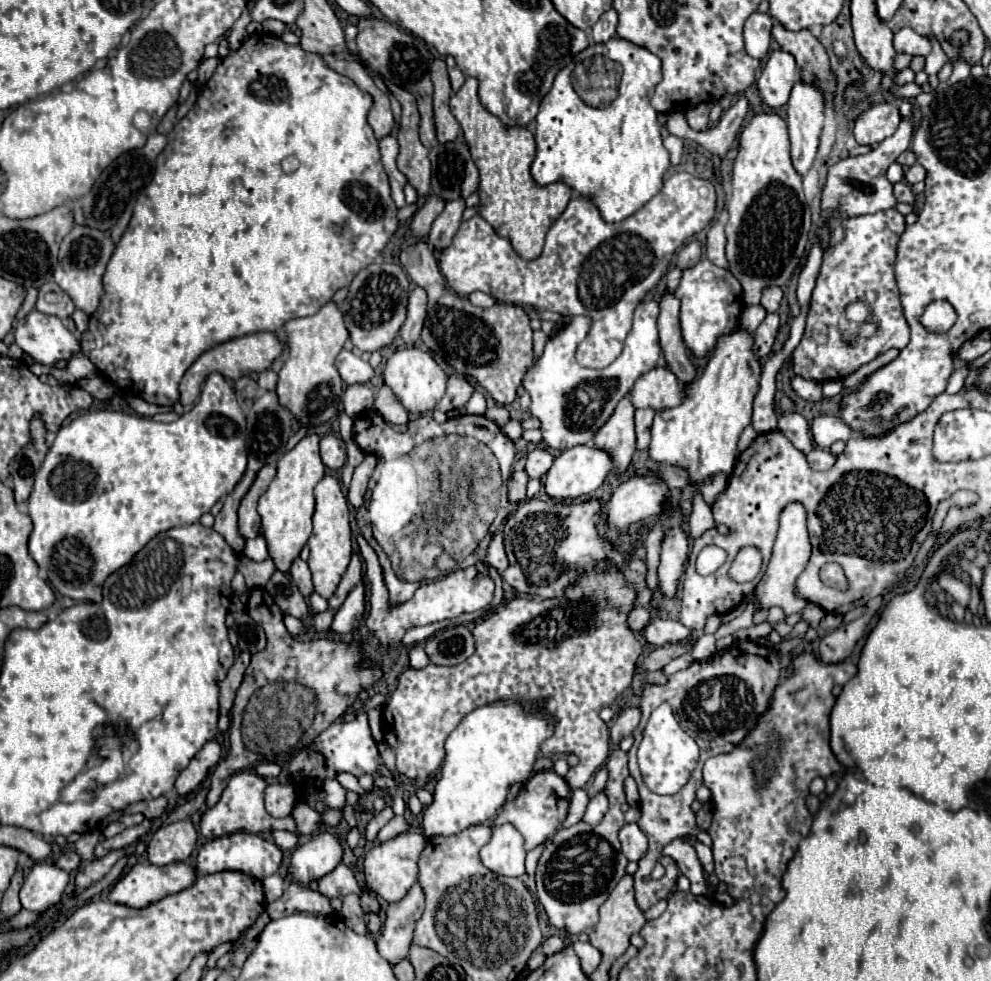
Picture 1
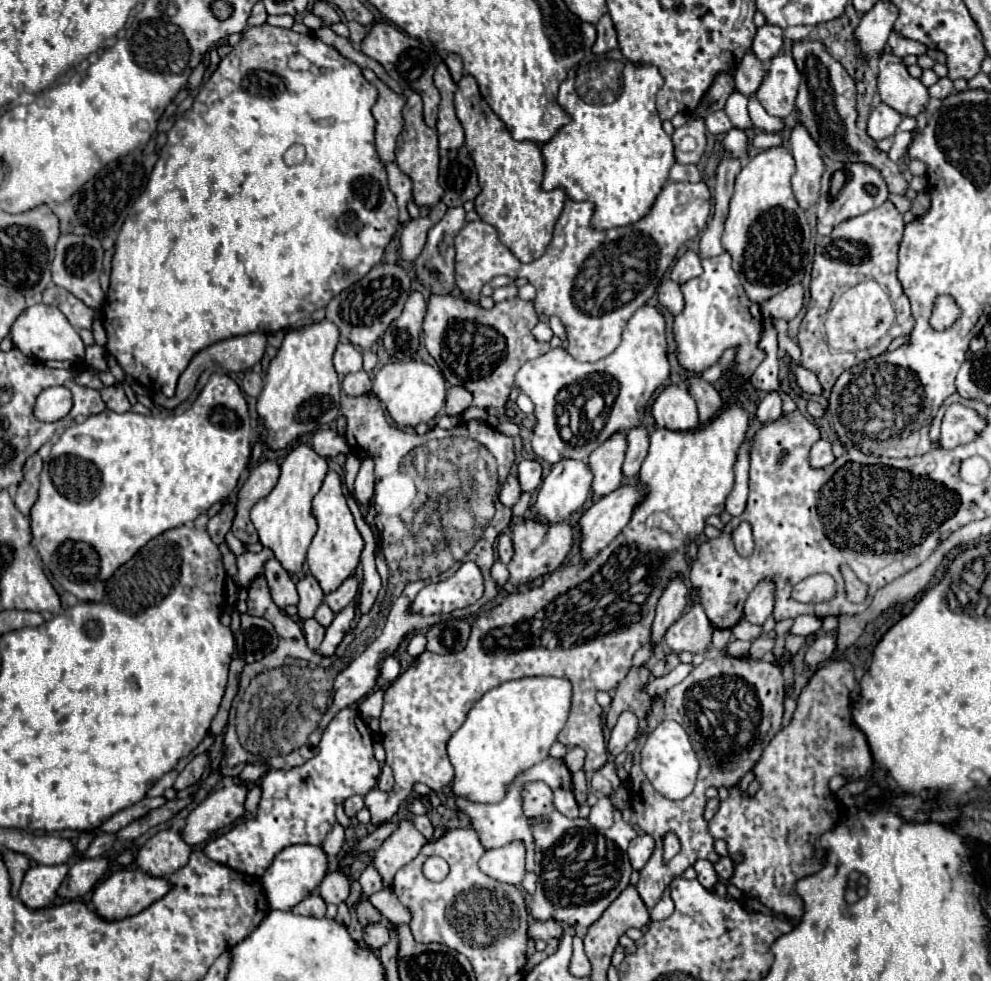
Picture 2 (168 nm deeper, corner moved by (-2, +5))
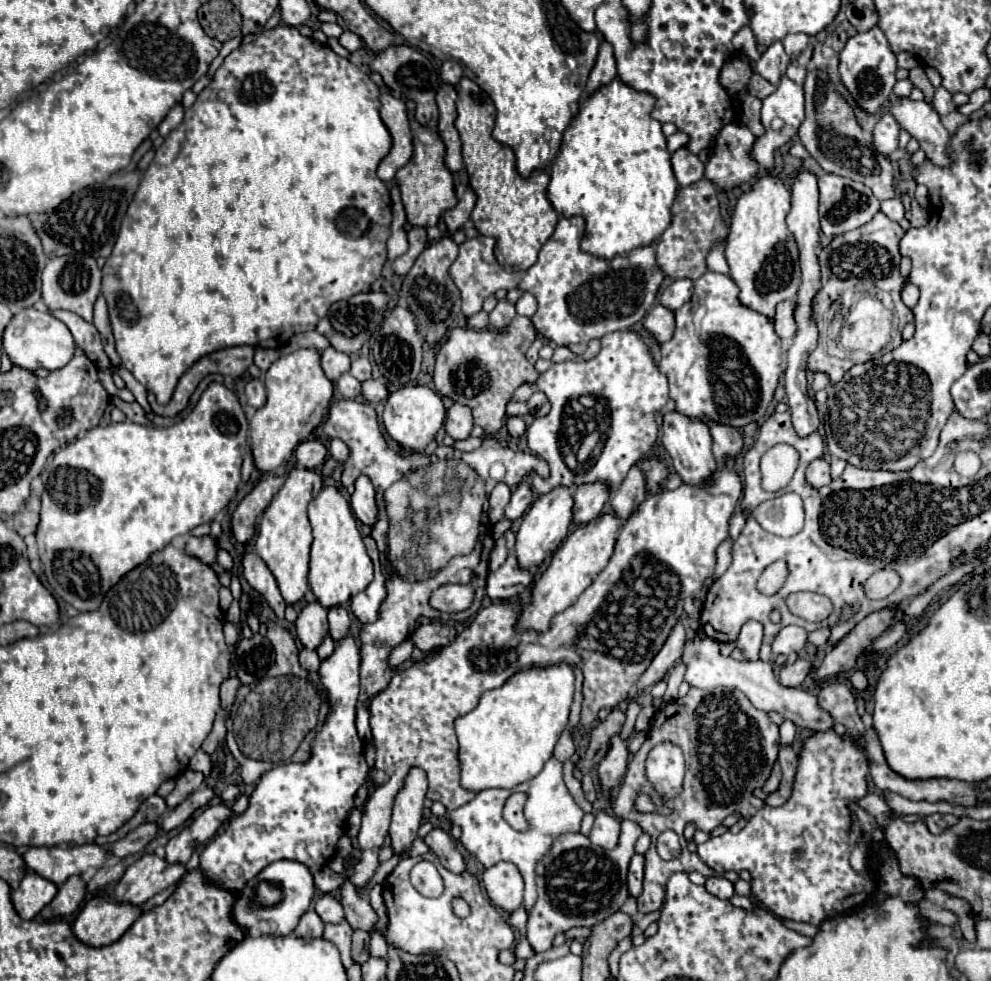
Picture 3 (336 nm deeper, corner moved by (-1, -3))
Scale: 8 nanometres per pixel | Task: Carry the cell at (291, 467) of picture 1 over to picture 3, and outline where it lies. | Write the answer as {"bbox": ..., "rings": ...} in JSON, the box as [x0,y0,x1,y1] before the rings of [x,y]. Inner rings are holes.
{"bbox":[255,466,323,604],"rings":[[[303,466],[291,468],[285,484],[265,510],[265,516],[259,524],[259,538],[255,542],[255,552],[265,560],[269,570],[275,574],[279,590],[285,602],[289,604],[301,600],[307,590],[307,564],[309,564],[309,548],[313,542],[313,528],[307,516],[307,504],[319,494],[321,488],[323,488],[323,478],[319,472]]]}

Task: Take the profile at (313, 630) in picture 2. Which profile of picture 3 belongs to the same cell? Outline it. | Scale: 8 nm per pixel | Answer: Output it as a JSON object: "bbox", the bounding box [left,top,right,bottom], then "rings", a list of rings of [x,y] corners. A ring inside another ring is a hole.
{"bbox":[299,648,321,672],"rings":[[[303,648],[303,650],[299,652],[299,662],[301,662],[301,666],[303,666],[305,670],[309,670],[309,672],[315,672],[315,670],[319,668],[319,664],[321,664],[321,660],[319,660],[319,656],[317,656],[317,650],[309,650],[309,648]]]}

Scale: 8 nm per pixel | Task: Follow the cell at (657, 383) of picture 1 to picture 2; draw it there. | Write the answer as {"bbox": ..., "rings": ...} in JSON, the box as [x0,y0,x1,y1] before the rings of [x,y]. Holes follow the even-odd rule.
{"bbox":[652,384,700,430],"rings":[[[674,384],[658,394],[652,404],[652,416],[660,428],[668,430],[696,430],[700,426],[694,398]]]}

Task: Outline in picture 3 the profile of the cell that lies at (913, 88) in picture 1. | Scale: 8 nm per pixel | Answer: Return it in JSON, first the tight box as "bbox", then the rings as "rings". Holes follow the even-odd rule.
{"bbox":[889,96,949,164],"rings":[[[891,96],[889,112],[903,130],[919,140],[921,148],[933,164],[949,164],[949,158],[945,158],[945,142],[949,140],[949,132],[945,130],[937,110],[929,102]]]}

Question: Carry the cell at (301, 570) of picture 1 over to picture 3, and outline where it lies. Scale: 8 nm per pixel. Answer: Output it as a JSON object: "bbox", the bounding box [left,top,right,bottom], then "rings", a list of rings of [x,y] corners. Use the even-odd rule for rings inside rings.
{"bbox":[295,600,327,648],"rings":[[[319,600],[309,602],[299,612],[295,626],[301,644],[307,648],[317,648],[321,644],[321,638],[327,634],[327,610]]]}

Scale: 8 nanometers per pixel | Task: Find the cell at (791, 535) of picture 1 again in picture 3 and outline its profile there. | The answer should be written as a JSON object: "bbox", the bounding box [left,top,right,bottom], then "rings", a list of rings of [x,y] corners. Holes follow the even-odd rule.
{"bbox":[737,620,763,660],"rings":[[[747,620],[737,638],[737,648],[745,654],[747,660],[759,658],[761,638],[763,638],[763,624],[757,620]]]}

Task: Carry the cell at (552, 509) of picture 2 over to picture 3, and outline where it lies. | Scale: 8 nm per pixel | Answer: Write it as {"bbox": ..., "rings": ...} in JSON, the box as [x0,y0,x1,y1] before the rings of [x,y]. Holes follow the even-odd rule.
{"bbox":[515,486,573,568],"rings":[[[557,486],[551,492],[539,496],[531,504],[531,508],[525,512],[519,532],[517,532],[515,552],[517,552],[519,564],[525,568],[535,568],[535,566],[543,564],[553,554],[553,550],[559,548],[563,538],[569,534],[571,522],[573,522],[573,492],[571,492],[571,488]]]}

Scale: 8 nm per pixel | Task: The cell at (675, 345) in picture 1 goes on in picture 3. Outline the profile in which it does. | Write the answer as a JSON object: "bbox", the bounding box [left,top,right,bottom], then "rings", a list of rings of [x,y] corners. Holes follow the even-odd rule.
{"bbox":[703,420,743,462],"rings":[[[703,420],[709,426],[711,438],[713,438],[713,454],[717,458],[717,462],[721,462],[723,456],[735,456],[737,452],[741,452],[743,448],[743,440],[741,434],[733,428],[733,426],[725,426],[725,424],[717,424],[713,420]]]}

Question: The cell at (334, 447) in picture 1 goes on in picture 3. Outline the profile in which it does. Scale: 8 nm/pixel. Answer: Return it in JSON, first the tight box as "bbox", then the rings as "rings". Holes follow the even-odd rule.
{"bbox":[295,440,327,470],"rings":[[[307,440],[307,442],[301,442],[301,446],[297,446],[295,458],[297,458],[299,466],[317,470],[323,466],[323,462],[327,458],[327,448],[321,440]]]}

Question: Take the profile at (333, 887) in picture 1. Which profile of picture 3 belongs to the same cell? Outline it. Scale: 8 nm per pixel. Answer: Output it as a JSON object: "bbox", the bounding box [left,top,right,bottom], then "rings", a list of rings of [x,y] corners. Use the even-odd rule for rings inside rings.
{"bbox":[315,894,343,922],"rings":[[[319,894],[315,900],[315,912],[321,916],[323,922],[343,920],[343,906],[333,894]]]}

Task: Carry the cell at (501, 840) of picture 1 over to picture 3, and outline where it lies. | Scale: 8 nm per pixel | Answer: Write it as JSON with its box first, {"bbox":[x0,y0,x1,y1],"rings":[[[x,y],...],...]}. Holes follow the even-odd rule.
{"bbox":[483,862,523,912],"rings":[[[499,862],[487,868],[483,872],[483,886],[489,900],[505,912],[515,912],[523,902],[523,878],[511,862]]]}

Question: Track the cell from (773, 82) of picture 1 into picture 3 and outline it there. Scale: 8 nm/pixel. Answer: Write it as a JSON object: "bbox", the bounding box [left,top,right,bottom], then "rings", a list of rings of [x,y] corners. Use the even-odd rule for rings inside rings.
{"bbox":[751,76,803,170],"rings":[[[787,76],[781,78],[777,90],[773,94],[769,94],[767,98],[763,98],[763,108],[761,108],[761,122],[765,126],[765,136],[757,138],[751,150],[751,158],[757,164],[763,164],[767,170],[773,168],[773,152],[783,146],[785,142],[791,140],[791,136],[797,132],[799,124],[803,122],[803,88],[799,84],[795,84],[793,80],[789,80]]]}

